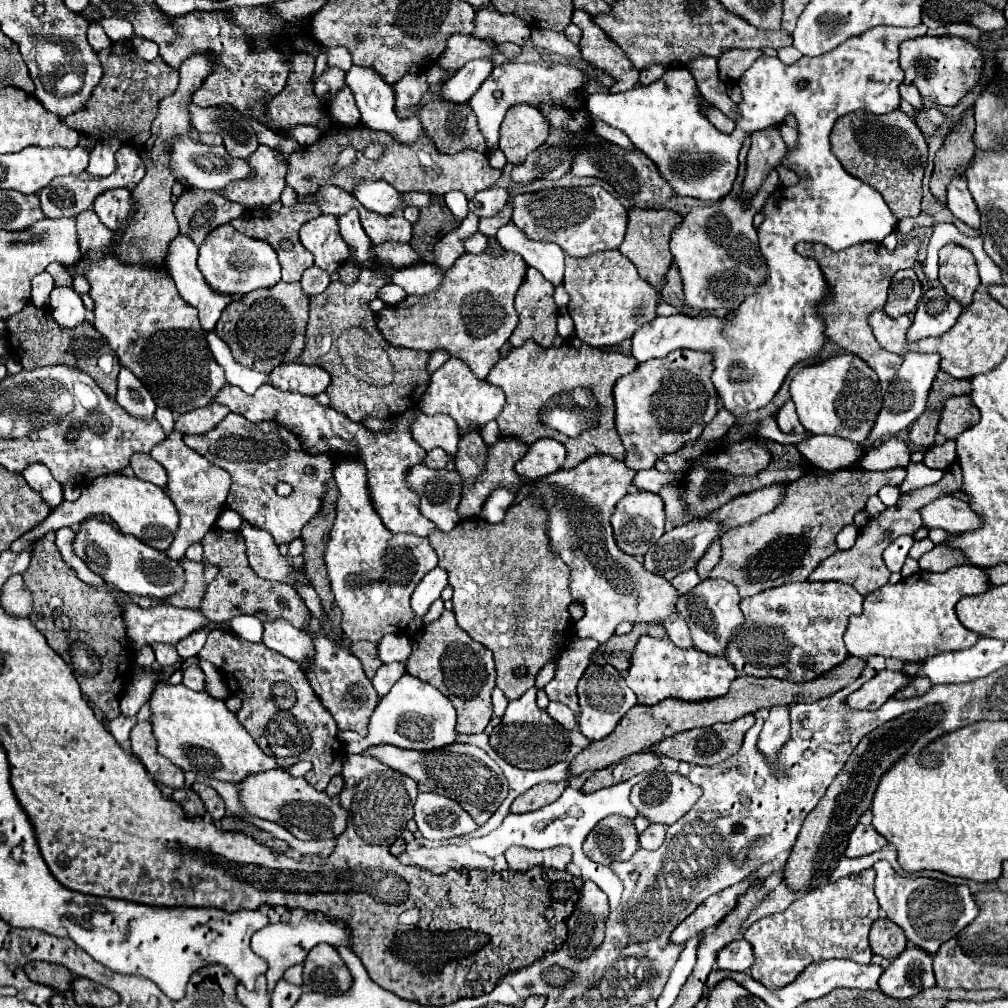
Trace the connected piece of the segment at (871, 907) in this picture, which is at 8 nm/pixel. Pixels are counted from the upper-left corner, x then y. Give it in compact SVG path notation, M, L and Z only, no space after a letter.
M873 868L863 870L859 874L841 878L833 884L827 884L823 888L807 892L803 898L797 898L781 914L773 914L773 916L753 922L743 932L743 938L747 942L751 942L753 956L755 956L755 962L749 968L749 974L757 982L765 984L767 988L781 988L781 986L789 984L791 980L795 980L797 974L811 962L819 962L819 960L827 960L827 958L847 958L847 960L853 960L859 964L869 964L871 962L871 946L869 946L867 934L869 934L873 920L879 918L879 904L873 894L873 880L875 880Z

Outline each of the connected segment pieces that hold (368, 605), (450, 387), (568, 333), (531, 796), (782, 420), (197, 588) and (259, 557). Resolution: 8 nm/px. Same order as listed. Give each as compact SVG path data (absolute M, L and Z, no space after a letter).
M343 456L335 464L339 488L337 516L325 544L325 564L335 594L335 604L343 612L341 630L351 642L379 642L385 634L403 634L413 610L409 598L427 572L437 566L437 554L427 538L413 534L393 534L381 522L367 482L367 468L359 456Z
M449 358L431 376L431 384L425 390L419 408L423 410L423 414L449 414L449 416L453 416L459 430L465 432L465 428L471 428L471 426L483 428L489 420L495 420L495 416L501 412L503 404L505 404L505 394L501 388L493 386L487 380L477 378L463 360Z
M561 312L559 314L559 320L557 320L557 332L563 336L563 338L573 338L575 336L575 326L573 326L573 320L567 312Z
M567 780L555 782L555 784L553 782L541 782L537 786L529 788L527 792L523 792L521 796L517 796L511 804L511 812L523 814L523 812L533 812L537 808L543 808L543 806L555 802L567 786L569 786Z
M787 400L787 402L779 408L777 424L779 424L779 428L781 428L785 434L803 434L803 432L805 432L803 424L801 424L799 418L797 418L797 412L795 412L795 406L793 406L791 400Z
M187 558L179 560L181 568L185 570L185 586L175 596L167 596L159 600L161 604L169 606L199 606L203 598L203 564L191 562Z
M247 520L241 524L241 534L247 540L247 556L251 568L261 578L271 578L277 582L291 582L291 572L295 570L285 556L279 554L277 544L273 544L273 538L269 532L263 532L261 528L251 526Z

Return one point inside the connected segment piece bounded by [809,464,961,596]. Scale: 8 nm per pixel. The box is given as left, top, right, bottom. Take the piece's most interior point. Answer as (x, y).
(861, 566)

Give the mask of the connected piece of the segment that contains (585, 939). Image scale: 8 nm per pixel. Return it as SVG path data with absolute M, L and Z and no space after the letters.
M589 880L583 882L575 910L565 920L569 928L567 944L573 956L585 958L597 944L601 944L607 916L609 916L609 902L605 892L601 892L601 888Z

